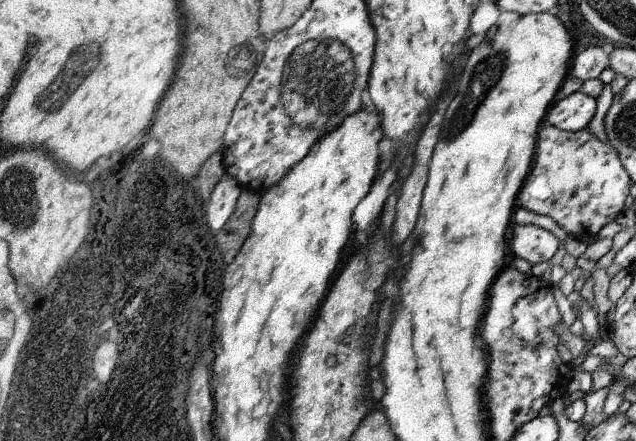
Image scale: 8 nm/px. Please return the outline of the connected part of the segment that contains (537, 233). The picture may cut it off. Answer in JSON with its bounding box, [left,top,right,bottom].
[510,225,562,265]

